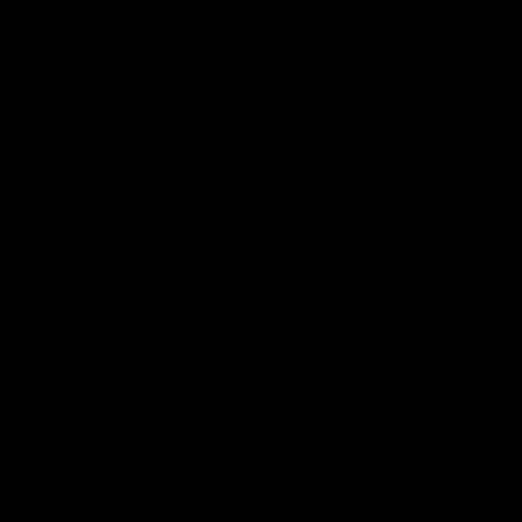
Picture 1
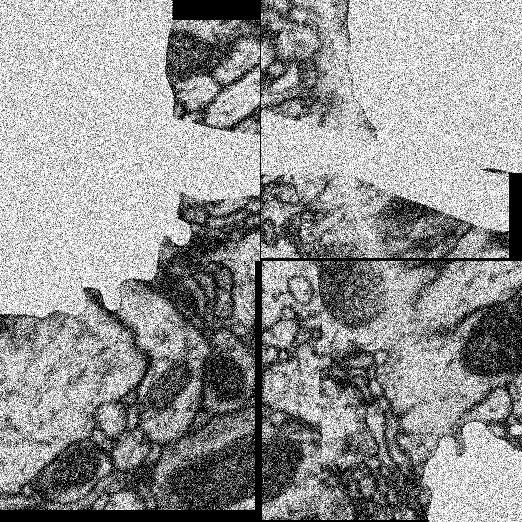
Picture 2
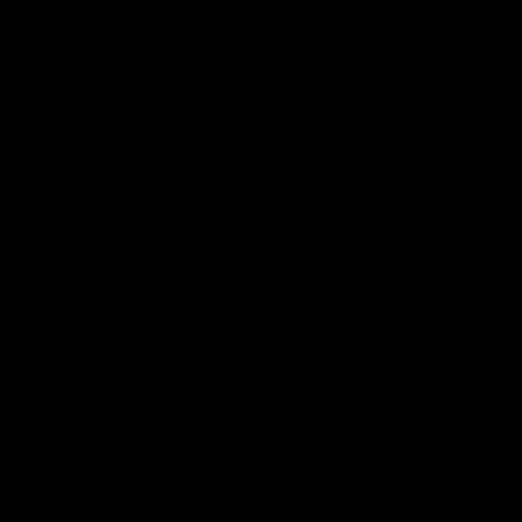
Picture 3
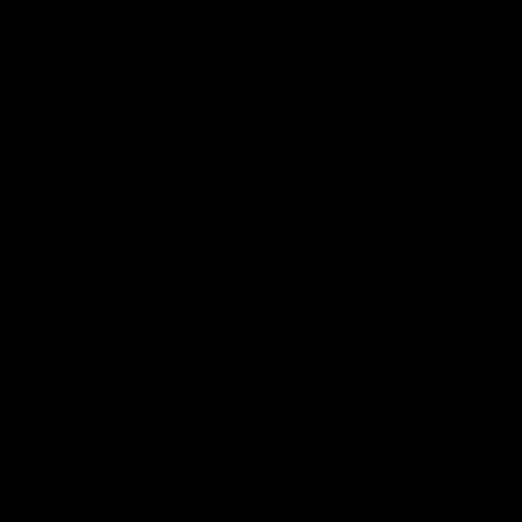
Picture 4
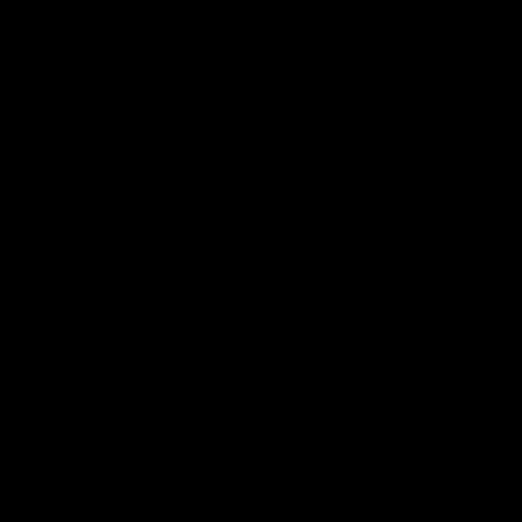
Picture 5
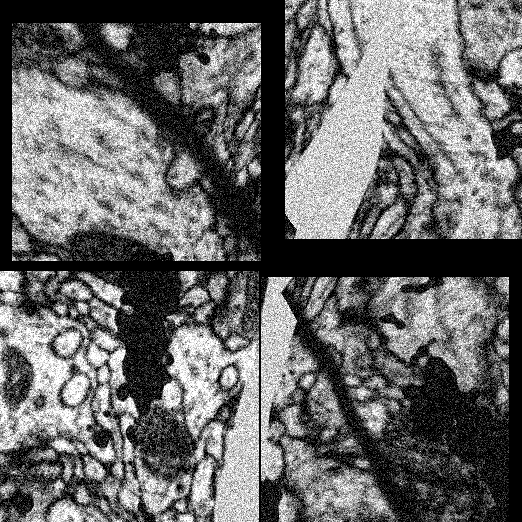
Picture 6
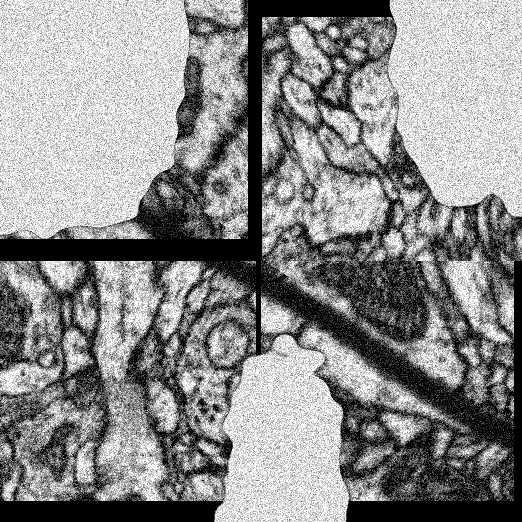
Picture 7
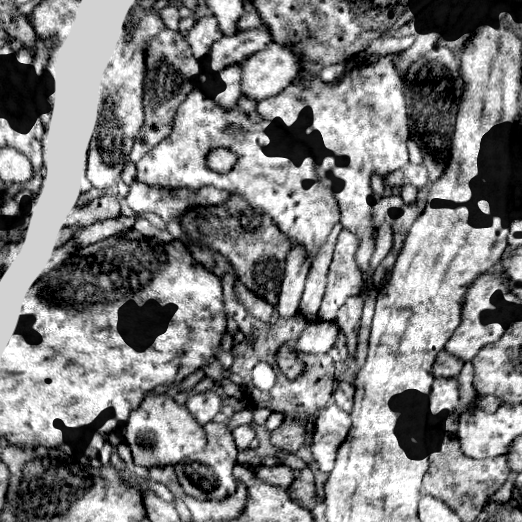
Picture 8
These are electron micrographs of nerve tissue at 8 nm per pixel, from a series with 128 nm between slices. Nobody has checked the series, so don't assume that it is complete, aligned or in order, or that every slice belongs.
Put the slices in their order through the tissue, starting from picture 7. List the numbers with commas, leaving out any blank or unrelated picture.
7, 8, 6, 2

